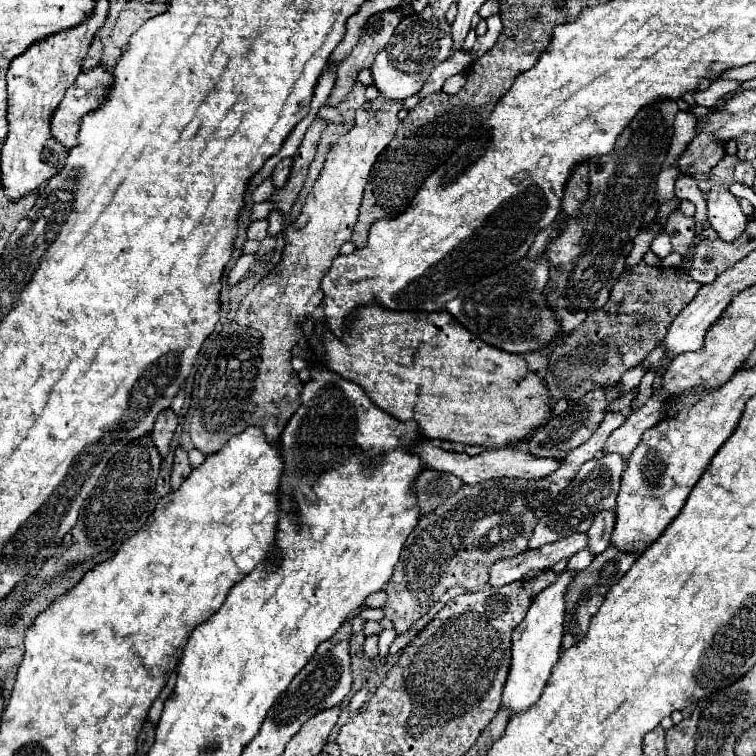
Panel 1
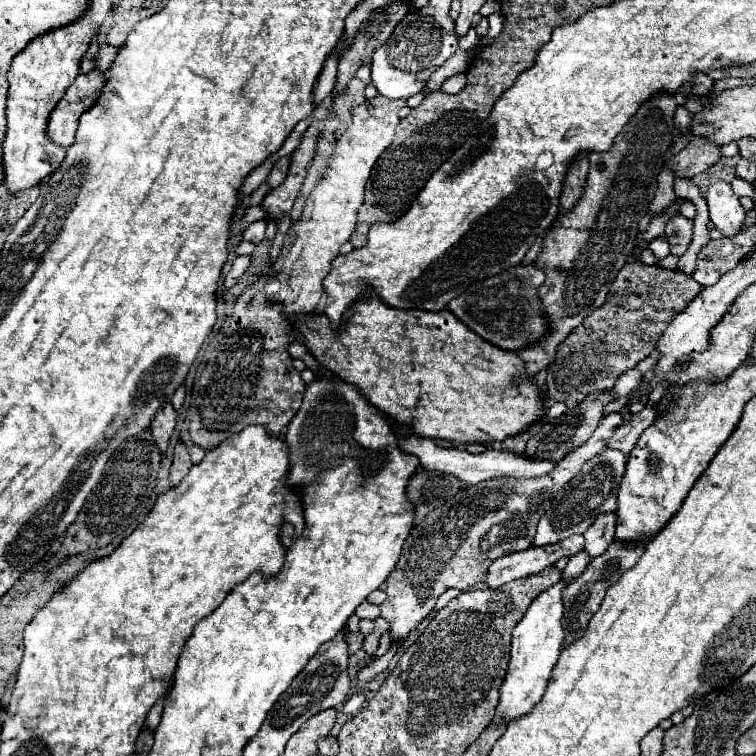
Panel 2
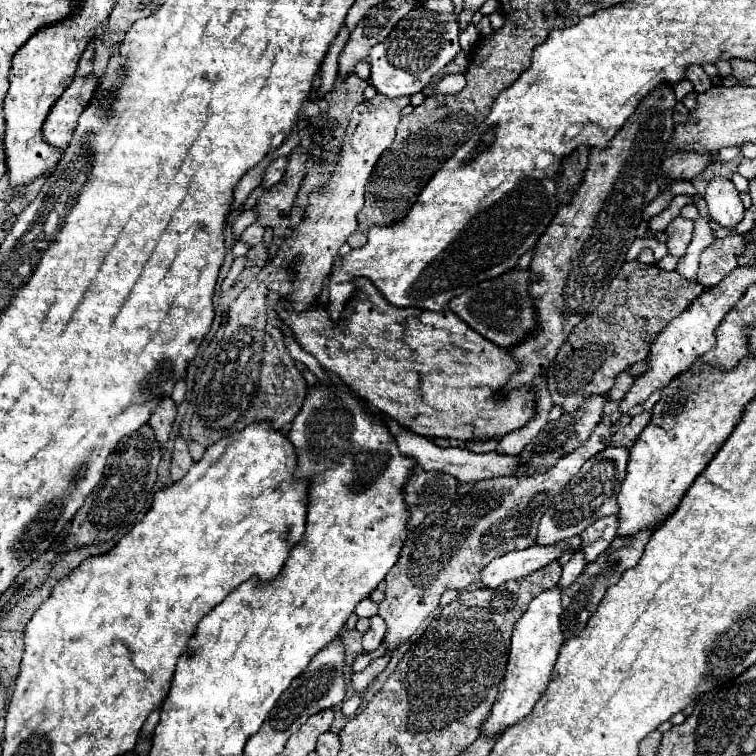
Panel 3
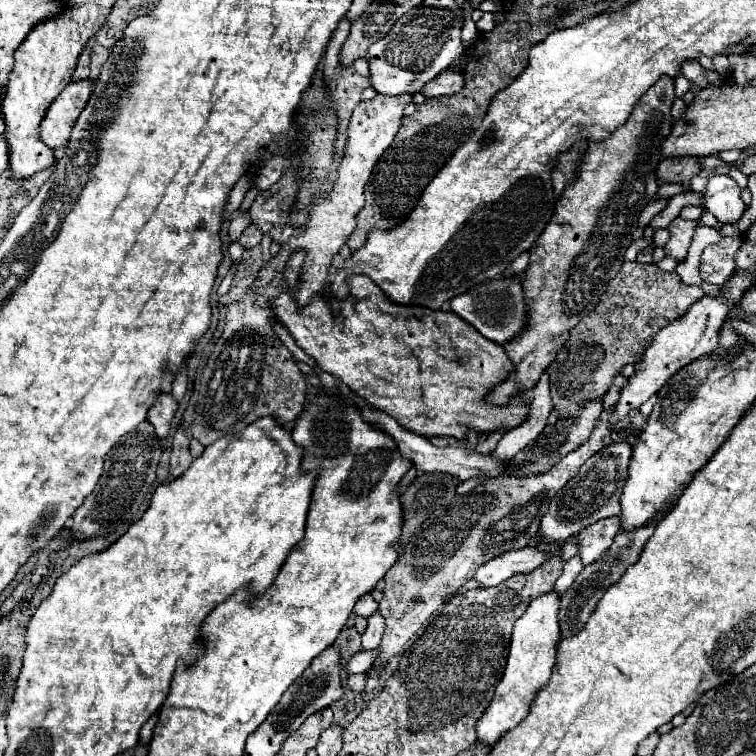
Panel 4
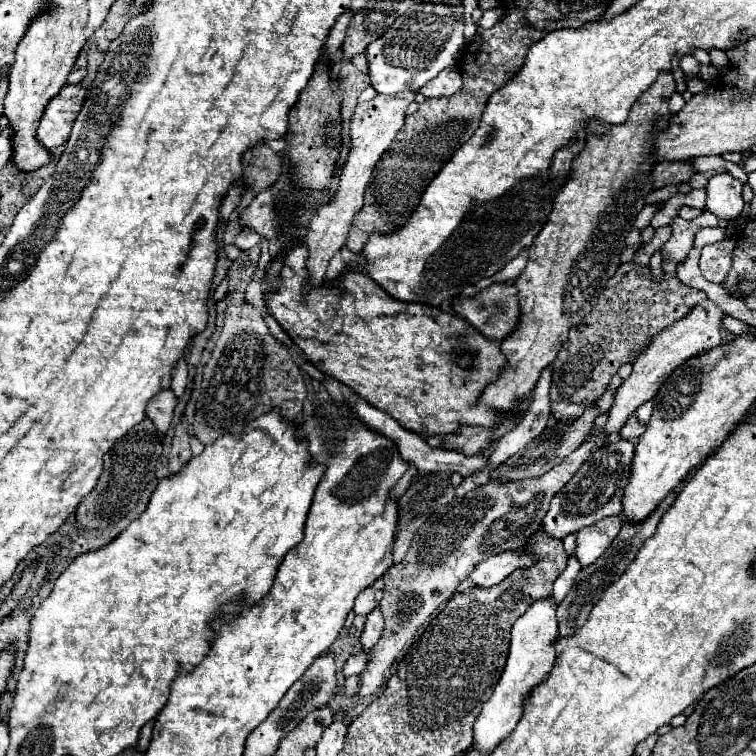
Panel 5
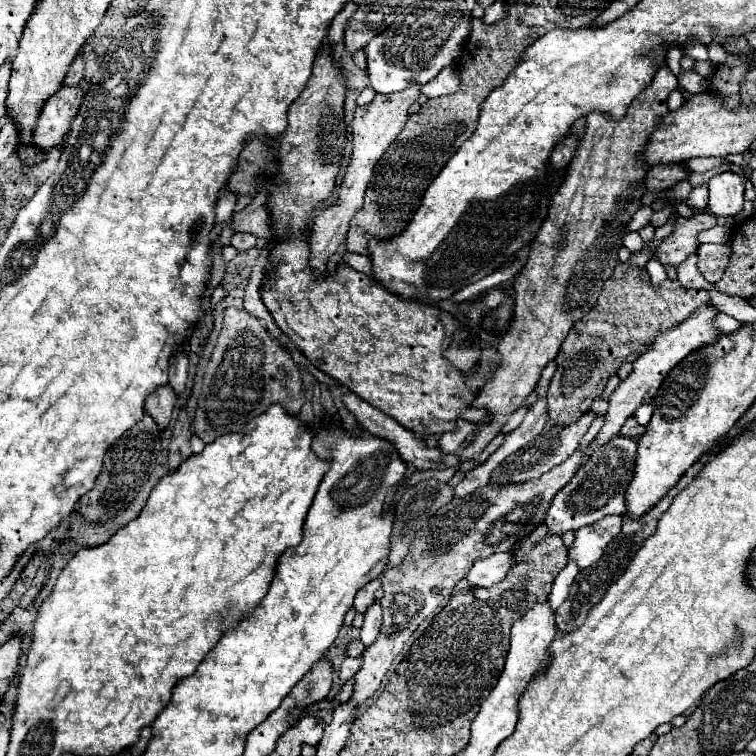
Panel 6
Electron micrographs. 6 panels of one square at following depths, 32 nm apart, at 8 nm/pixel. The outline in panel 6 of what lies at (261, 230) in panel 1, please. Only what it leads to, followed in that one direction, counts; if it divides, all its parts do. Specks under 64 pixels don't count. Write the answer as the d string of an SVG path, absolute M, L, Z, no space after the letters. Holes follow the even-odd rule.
M238 232L234 238L232 238L232 246L242 252L242 250L248 250L248 248L254 248L258 244L258 236L256 234L244 234L244 232Z

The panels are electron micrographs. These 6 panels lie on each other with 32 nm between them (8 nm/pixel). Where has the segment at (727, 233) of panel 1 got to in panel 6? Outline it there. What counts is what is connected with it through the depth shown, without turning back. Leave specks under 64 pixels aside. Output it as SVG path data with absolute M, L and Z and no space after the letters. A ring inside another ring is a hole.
M732 172L716 174L708 180L708 210L714 216L736 216L744 204L744 178Z

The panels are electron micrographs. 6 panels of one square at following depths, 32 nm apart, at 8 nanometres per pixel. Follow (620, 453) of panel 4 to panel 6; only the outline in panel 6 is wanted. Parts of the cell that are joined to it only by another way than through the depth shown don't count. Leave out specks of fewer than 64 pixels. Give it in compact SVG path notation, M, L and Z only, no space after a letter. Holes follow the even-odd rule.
M618 436L604 444L602 448L596 448L596 452L590 454L590 458L580 466L580 470L574 474L574 478L556 494L552 500L544 524L552 534L566 534L568 530L576 532L582 526L588 526L592 522L598 522L600 518L608 514L624 514L624 492L632 480L634 474L634 462L636 462L636 440Z

